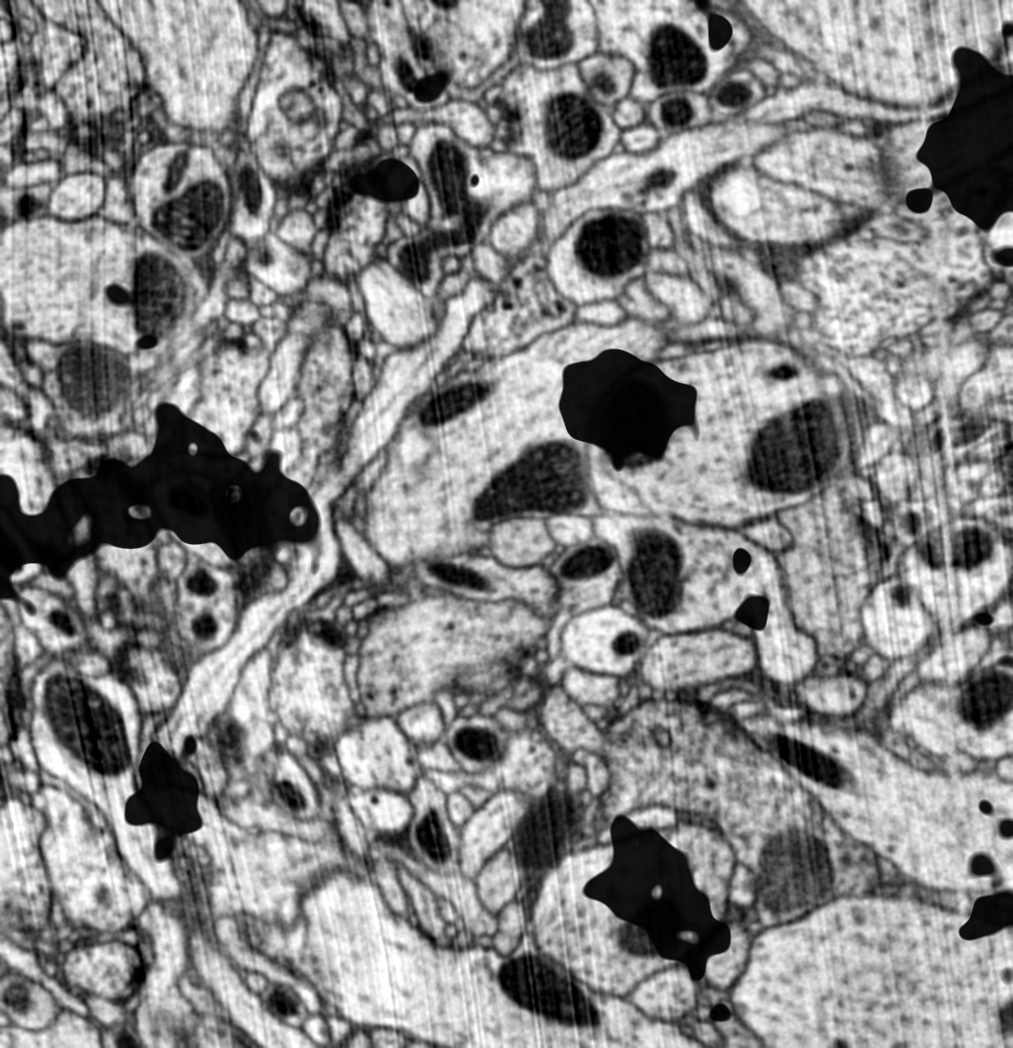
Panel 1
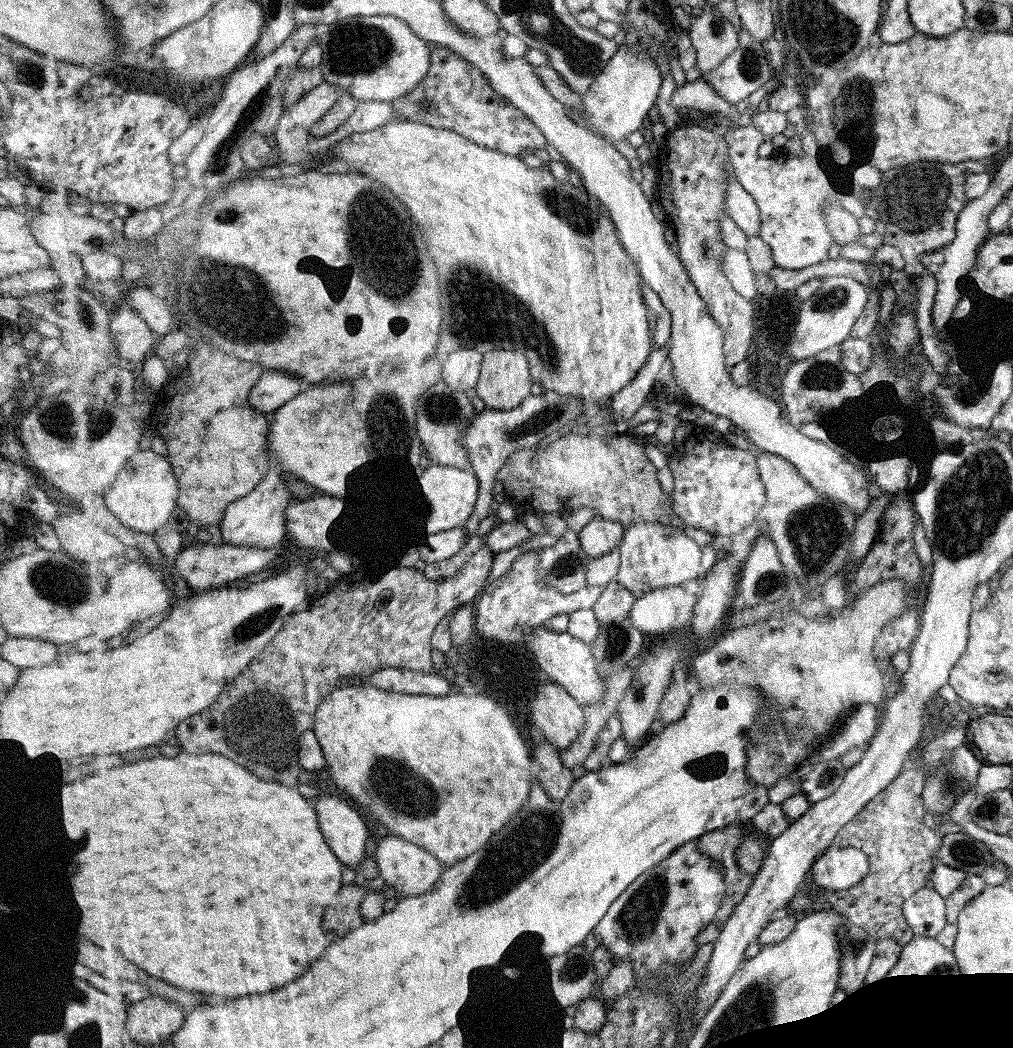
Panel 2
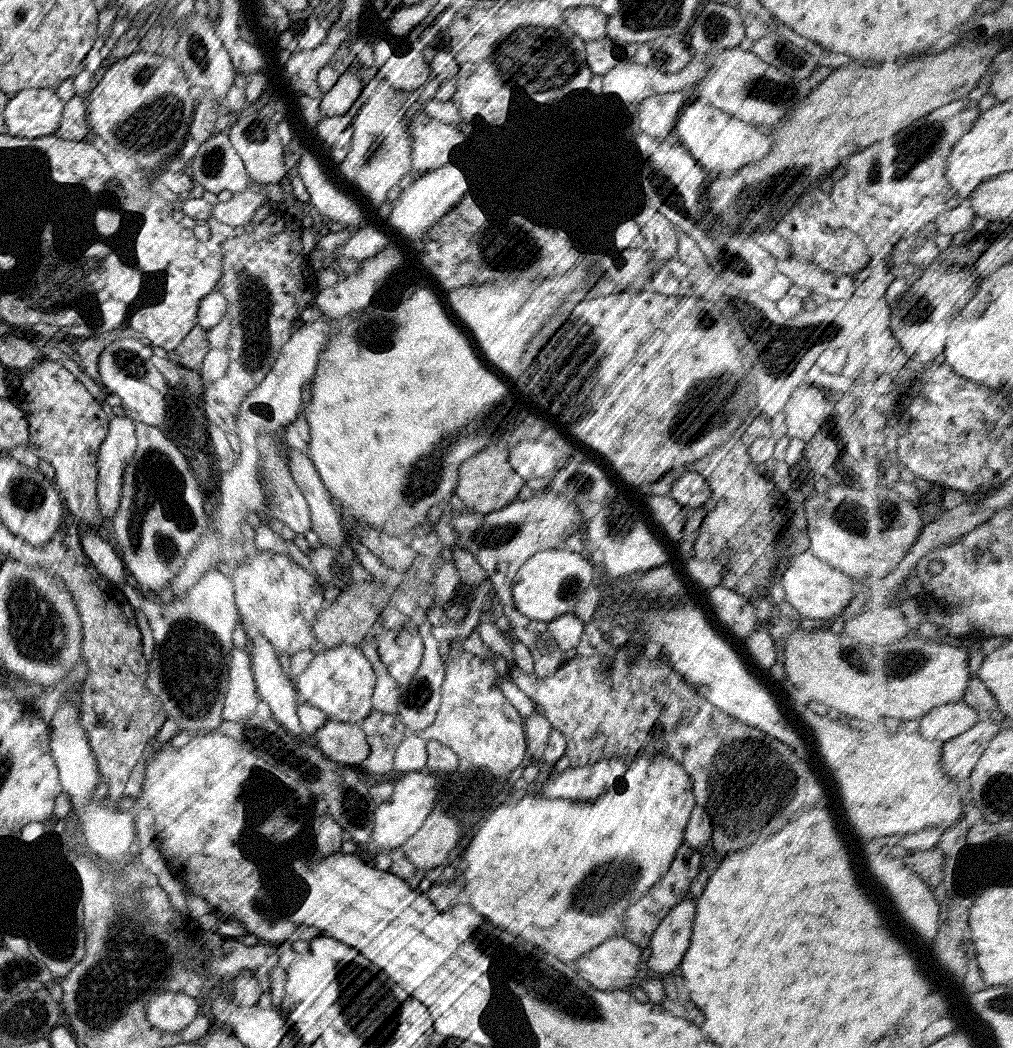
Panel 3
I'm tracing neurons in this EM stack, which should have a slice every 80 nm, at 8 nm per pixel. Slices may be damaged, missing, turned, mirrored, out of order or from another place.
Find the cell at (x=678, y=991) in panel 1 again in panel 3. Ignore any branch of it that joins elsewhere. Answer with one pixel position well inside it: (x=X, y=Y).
(x=613, y=966)

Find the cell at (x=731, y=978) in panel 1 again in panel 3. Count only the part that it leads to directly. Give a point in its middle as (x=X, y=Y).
(x=671, y=941)

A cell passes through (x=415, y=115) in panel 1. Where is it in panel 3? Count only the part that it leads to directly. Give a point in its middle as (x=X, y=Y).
(x=402, y=66)

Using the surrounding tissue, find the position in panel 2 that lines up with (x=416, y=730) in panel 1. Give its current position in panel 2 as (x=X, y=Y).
(x=609, y=546)

